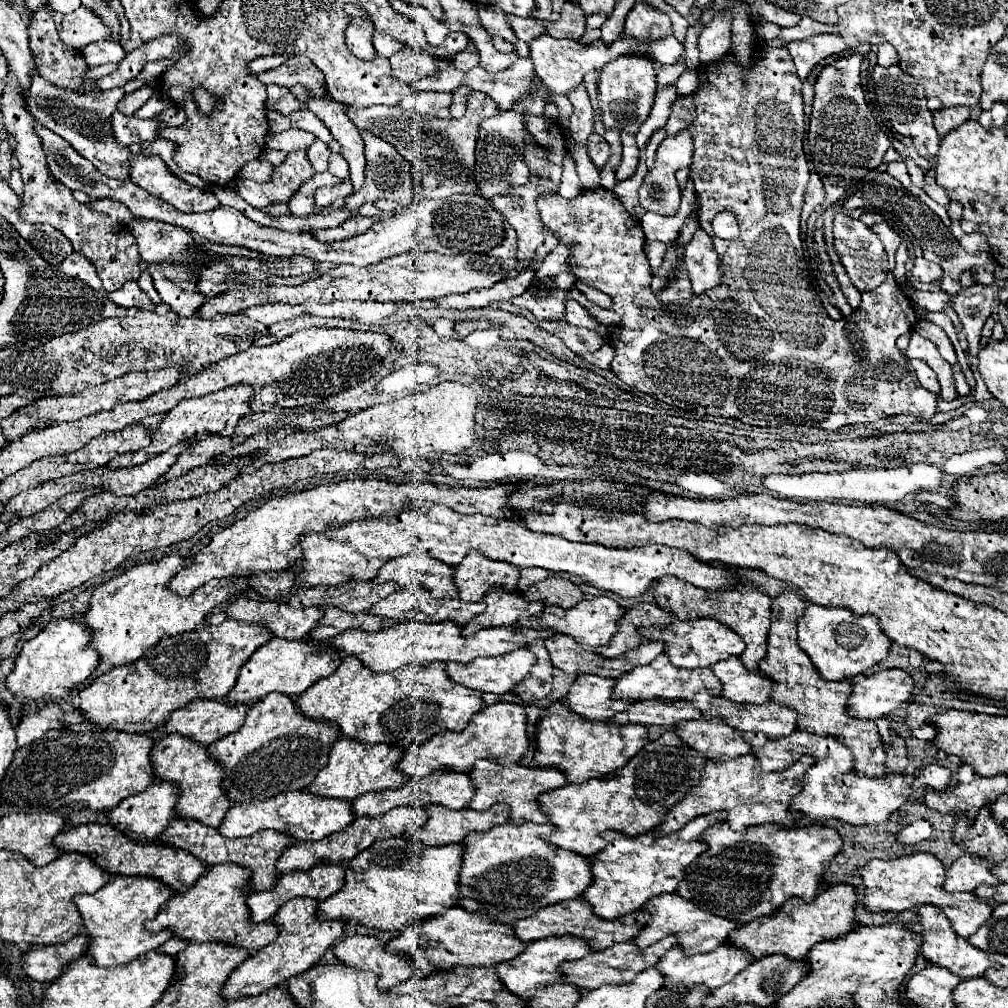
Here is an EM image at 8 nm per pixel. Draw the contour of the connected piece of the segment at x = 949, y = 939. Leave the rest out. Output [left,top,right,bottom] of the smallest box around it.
[917,904,999,978]

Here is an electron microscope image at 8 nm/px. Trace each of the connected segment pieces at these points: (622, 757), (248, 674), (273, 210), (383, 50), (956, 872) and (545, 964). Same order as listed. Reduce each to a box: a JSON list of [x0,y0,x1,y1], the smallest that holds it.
[[537,702,647,784],[227,638,343,704],[261,202,291,218],[373,32,404,58],[943,854,999,892],[495,936,591,998]]

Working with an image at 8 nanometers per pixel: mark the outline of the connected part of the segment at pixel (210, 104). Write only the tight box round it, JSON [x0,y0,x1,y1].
[193,86,217,114]

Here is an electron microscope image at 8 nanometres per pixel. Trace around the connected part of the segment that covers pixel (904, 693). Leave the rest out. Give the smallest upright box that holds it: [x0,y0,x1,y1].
[849,668,915,718]

